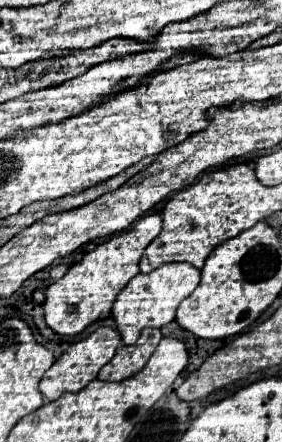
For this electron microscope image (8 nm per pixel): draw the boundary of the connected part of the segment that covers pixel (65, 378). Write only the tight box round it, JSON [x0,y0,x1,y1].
[39,326,121,400]

